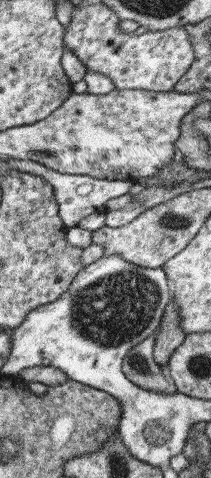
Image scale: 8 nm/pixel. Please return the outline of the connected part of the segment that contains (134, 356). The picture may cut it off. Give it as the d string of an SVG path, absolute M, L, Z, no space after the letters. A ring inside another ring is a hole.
M157 330L126 352L122 359L122 372L138 388L168 395L168 392L176 392L176 387L174 383L168 384L165 381L161 369L154 362L153 346L156 333Z

